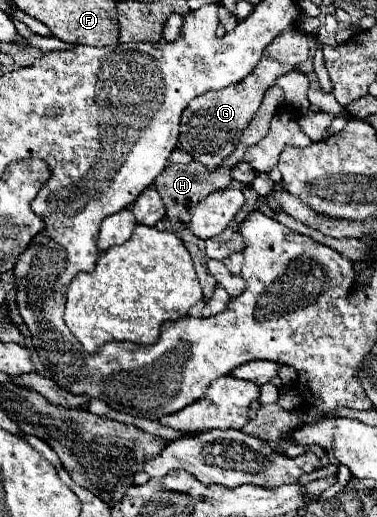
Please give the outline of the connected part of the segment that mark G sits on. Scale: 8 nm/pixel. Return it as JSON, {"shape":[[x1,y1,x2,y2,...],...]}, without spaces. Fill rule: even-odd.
{"shape":[[291,27,291,29,283,31,283,35,279,35,279,39,275,39,275,43,265,47,263,57,257,63,255,71,251,71,251,75,247,75,237,85,225,87,221,91,209,91,205,95,193,99,193,103,187,105,187,109,183,111,183,117,181,117,181,135,179,135,181,149,189,151,193,155,193,159,199,159,209,171,215,169,217,165,221,165,221,161,239,143,239,135,249,125,255,111,259,109,265,91,271,85,275,85,277,77,281,77,289,71,295,71,301,63,305,63,307,57,309,57,309,43,307,43,307,37,301,33,301,29]]}

